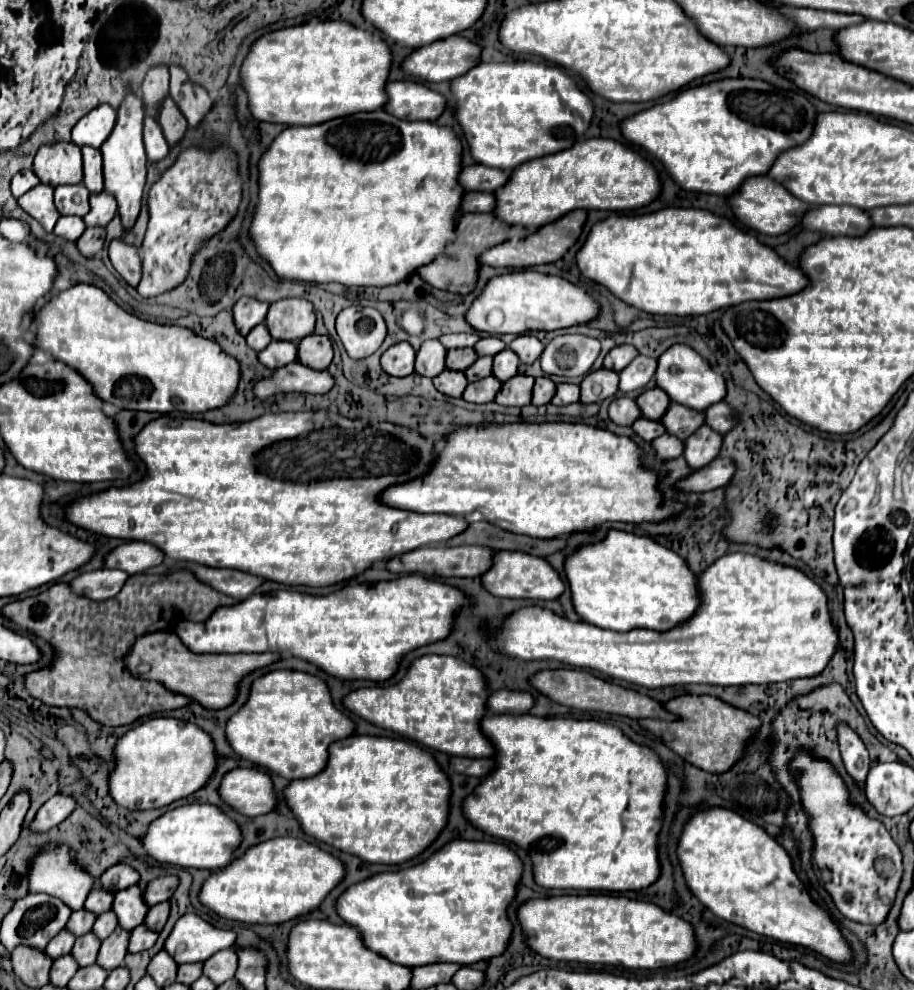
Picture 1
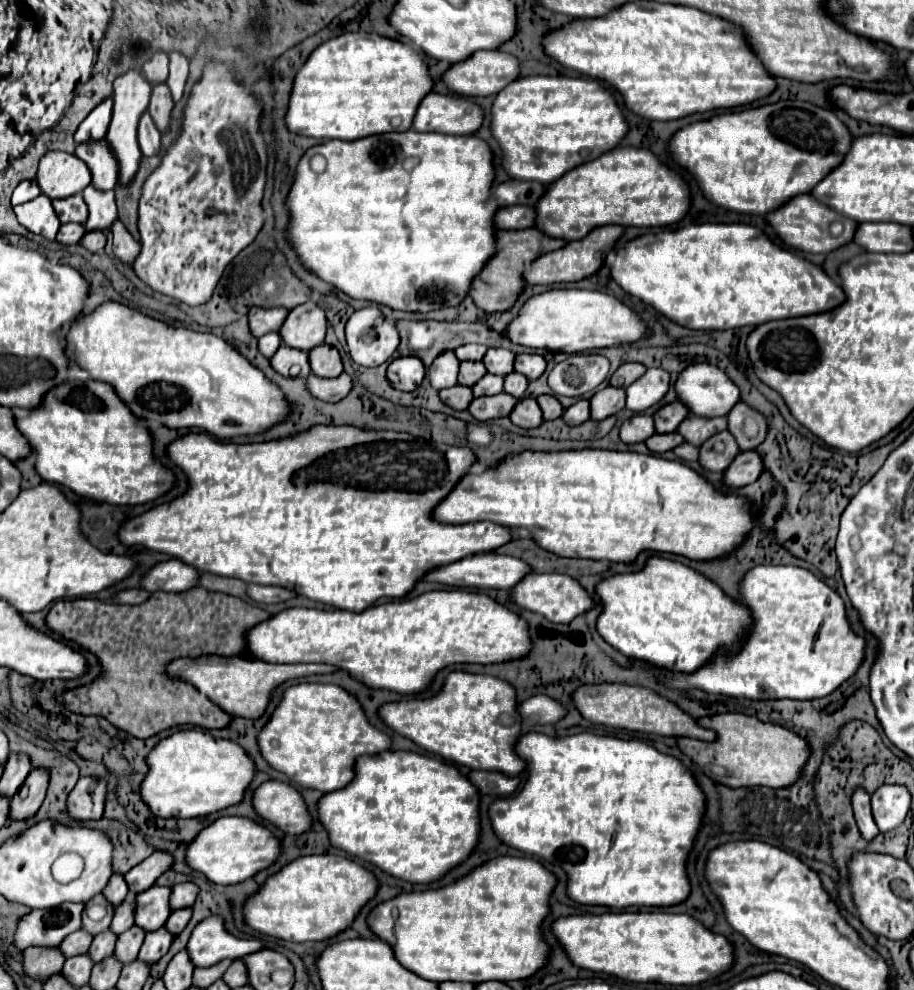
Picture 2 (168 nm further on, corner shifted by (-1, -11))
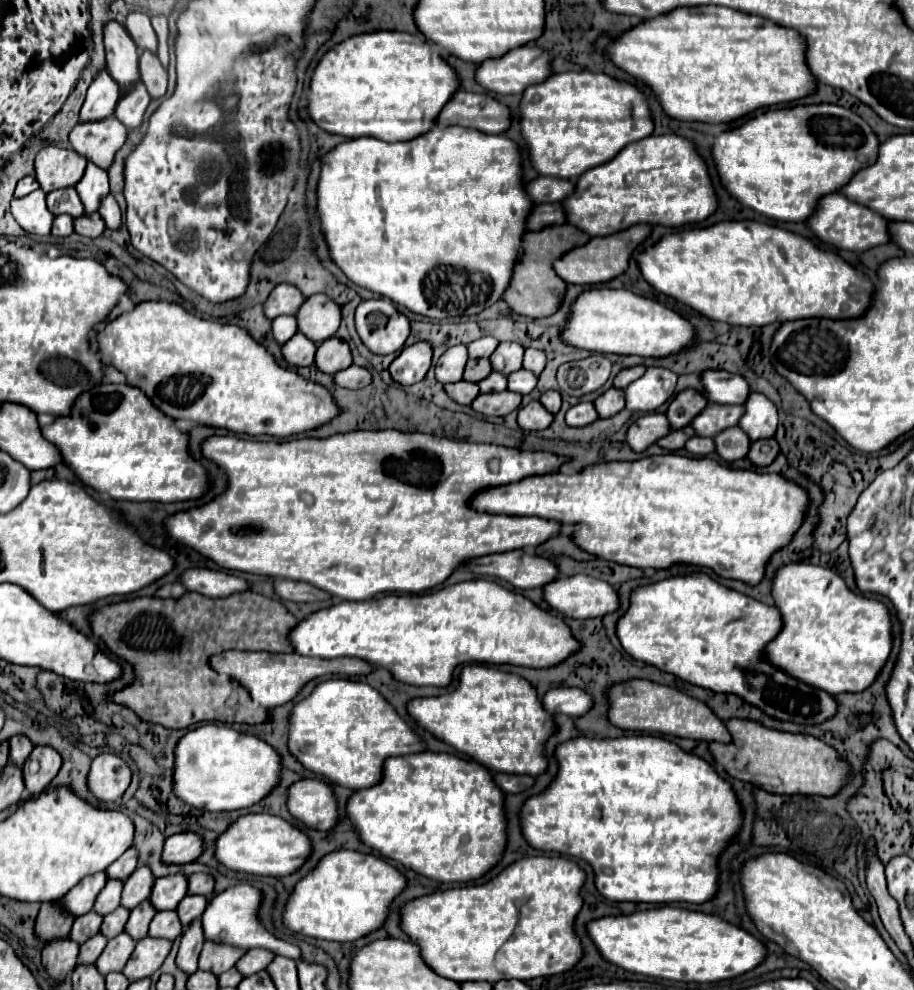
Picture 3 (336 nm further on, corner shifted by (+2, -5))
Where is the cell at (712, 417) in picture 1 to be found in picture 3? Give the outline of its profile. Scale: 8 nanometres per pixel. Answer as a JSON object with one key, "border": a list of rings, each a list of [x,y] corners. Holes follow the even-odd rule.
{"border":[[[752,392],[748,396],[748,402],[744,402],[746,412],[742,414],[738,426],[748,434],[750,440],[760,438],[772,438],[778,426],[778,410],[776,406],[758,392]]]}

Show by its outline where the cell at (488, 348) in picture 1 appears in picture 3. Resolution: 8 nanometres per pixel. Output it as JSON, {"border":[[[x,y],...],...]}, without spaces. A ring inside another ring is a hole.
{"border":[[[500,342],[500,346],[492,352],[492,368],[504,376],[516,372],[522,368],[522,356],[524,348],[516,342]]]}

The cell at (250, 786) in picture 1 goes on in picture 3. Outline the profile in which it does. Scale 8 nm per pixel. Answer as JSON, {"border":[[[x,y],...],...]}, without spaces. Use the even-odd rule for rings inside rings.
{"border":[[[298,780],[286,792],[290,814],[316,830],[330,830],[336,824],[336,802],[330,786],[322,780]]]}

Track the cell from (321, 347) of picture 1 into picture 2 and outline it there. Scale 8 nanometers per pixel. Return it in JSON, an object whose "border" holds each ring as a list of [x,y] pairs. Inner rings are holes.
{"border":[[[321,344],[309,352],[309,364],[315,376],[337,378],[343,372],[343,362],[337,348]]]}

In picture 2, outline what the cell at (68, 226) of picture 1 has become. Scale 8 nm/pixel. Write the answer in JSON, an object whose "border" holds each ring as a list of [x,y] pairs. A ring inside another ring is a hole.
{"border":[[[61,224],[59,234],[57,234],[57,242],[61,242],[61,244],[77,244],[83,234],[85,234],[85,228],[81,224]]]}

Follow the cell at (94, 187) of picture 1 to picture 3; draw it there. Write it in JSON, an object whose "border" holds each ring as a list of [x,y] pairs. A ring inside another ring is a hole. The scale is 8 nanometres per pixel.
{"border":[[[116,118],[76,124],[70,132],[72,150],[94,162],[102,170],[108,170],[112,166],[116,152],[124,146],[124,140],[126,128]]]}

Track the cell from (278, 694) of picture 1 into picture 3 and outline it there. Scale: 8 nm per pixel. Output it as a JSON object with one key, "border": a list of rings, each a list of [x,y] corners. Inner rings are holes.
{"border":[[[332,678],[320,682],[310,696],[294,704],[288,720],[288,750],[308,770],[320,774],[332,784],[360,790],[374,786],[380,780],[382,762],[390,756],[404,756],[426,750],[414,730],[396,714],[396,710],[370,686],[362,682]]]}

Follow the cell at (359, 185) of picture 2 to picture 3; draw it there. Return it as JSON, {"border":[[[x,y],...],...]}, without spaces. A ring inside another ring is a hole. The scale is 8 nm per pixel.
{"border":[[[432,128],[426,134],[406,140],[406,142],[384,142],[378,138],[354,138],[346,140],[342,144],[336,144],[332,150],[328,150],[322,156],[322,168],[320,178],[316,186],[316,214],[320,220],[320,232],[326,238],[328,252],[332,262],[344,272],[348,280],[352,280],[356,286],[366,288],[370,292],[376,292],[380,296],[390,298],[392,302],[408,308],[414,314],[422,314],[428,318],[450,318],[450,316],[474,316],[492,302],[498,302],[502,292],[506,290],[512,266],[516,258],[520,258],[520,240],[524,234],[524,220],[530,210],[532,202],[524,192],[522,180],[520,180],[520,152],[518,146],[500,134],[484,134],[476,132],[472,128]]]}

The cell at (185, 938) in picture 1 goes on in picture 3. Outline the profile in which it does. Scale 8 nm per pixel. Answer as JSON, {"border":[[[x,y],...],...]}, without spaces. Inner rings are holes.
{"border":[[[238,884],[238,886],[232,886],[228,890],[220,892],[218,896],[214,896],[212,902],[208,904],[208,908],[204,910],[202,918],[200,918],[202,928],[204,928],[204,938],[210,940],[210,942],[216,942],[216,944],[230,944],[230,946],[236,946],[236,948],[242,948],[242,950],[266,948],[266,950],[272,950],[274,954],[282,954],[282,956],[298,960],[300,948],[296,948],[294,944],[288,944],[284,940],[274,938],[270,932],[266,932],[258,924],[256,910],[258,910],[260,898],[262,898],[262,894],[256,888],[252,888],[250,884]]]}

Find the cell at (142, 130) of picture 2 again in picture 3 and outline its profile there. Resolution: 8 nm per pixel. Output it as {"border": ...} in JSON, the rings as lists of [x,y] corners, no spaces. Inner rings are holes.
{"border":[[[138,84],[120,98],[114,114],[126,126],[126,130],[136,130],[144,122],[148,104],[150,104],[150,96],[148,96],[146,88],[144,88],[144,84]]]}

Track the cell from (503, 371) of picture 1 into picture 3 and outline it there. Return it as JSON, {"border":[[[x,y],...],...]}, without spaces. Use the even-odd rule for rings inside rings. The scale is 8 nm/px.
{"border":[[[516,370],[516,372],[512,372],[508,376],[508,390],[518,392],[518,394],[524,396],[524,394],[530,394],[534,390],[536,382],[538,382],[538,378],[532,372],[528,372],[528,370]]]}

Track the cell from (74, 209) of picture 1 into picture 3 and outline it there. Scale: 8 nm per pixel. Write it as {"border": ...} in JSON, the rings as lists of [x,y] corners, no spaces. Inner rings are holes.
{"border":[[[62,188],[62,190],[54,190],[46,196],[48,202],[48,210],[52,214],[70,214],[74,218],[78,218],[80,214],[84,214],[84,206],[80,202],[80,196],[74,188]]]}

